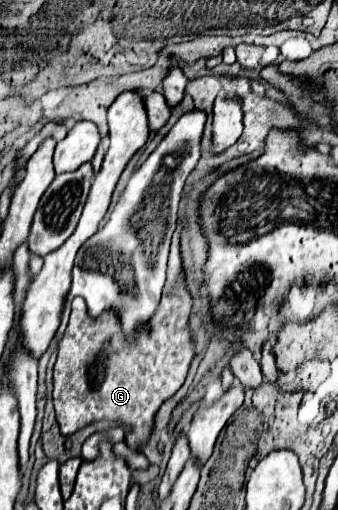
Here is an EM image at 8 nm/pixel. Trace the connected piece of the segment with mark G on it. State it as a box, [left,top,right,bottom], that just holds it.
[53,226,193,452]

